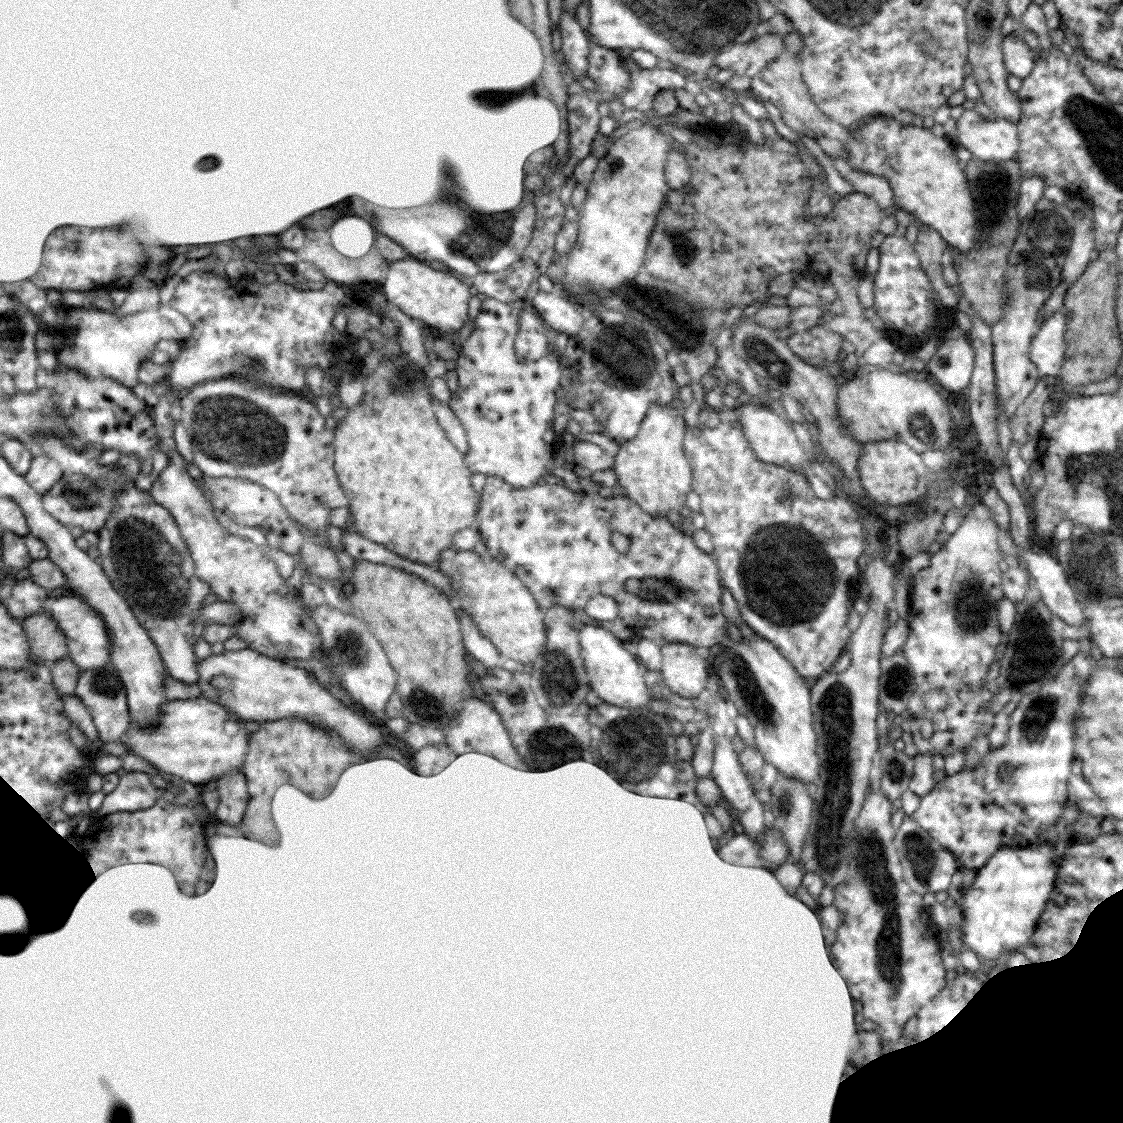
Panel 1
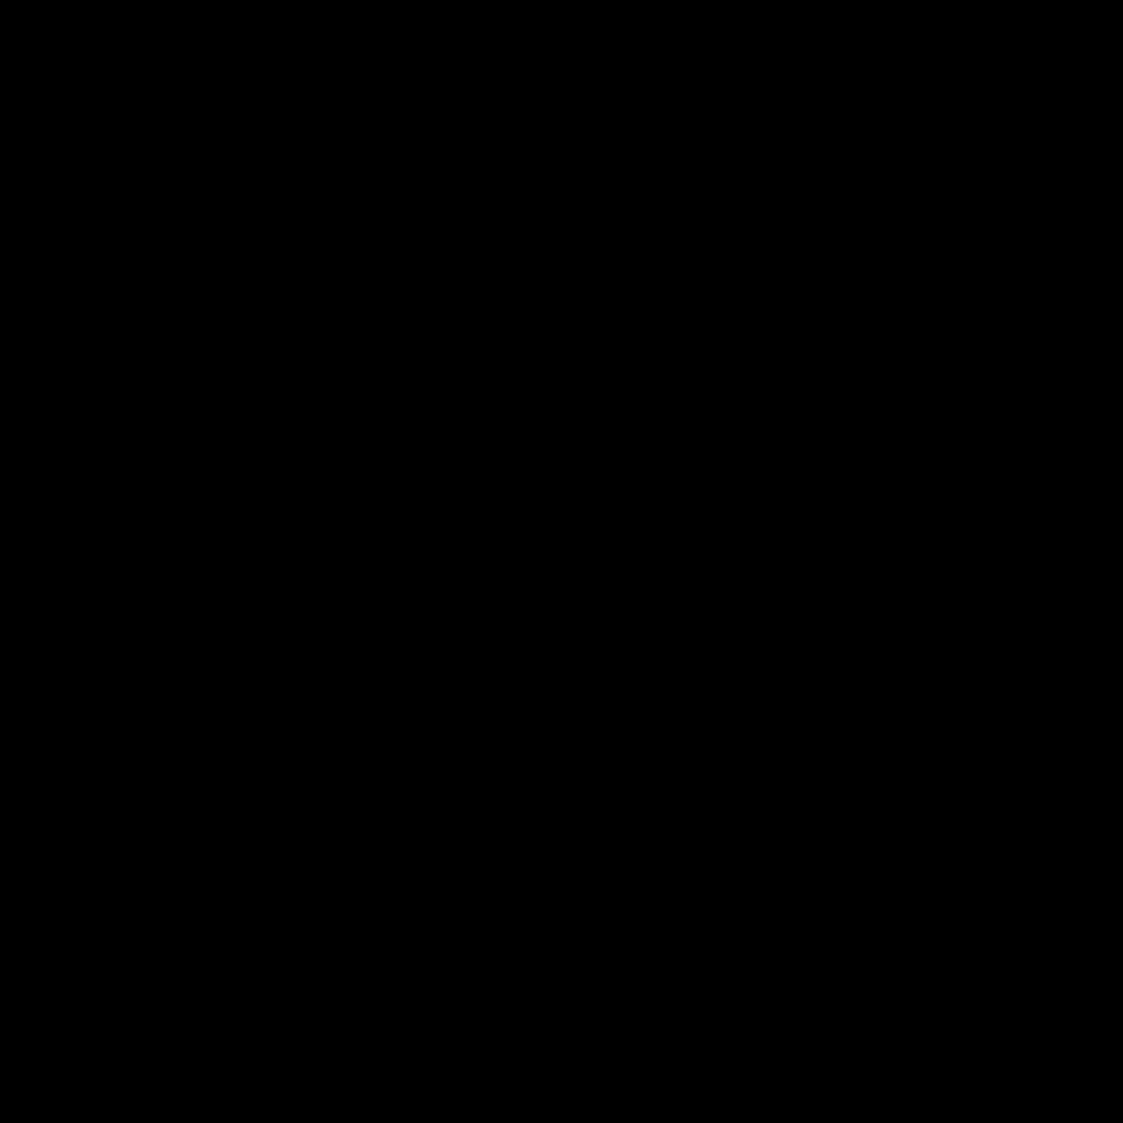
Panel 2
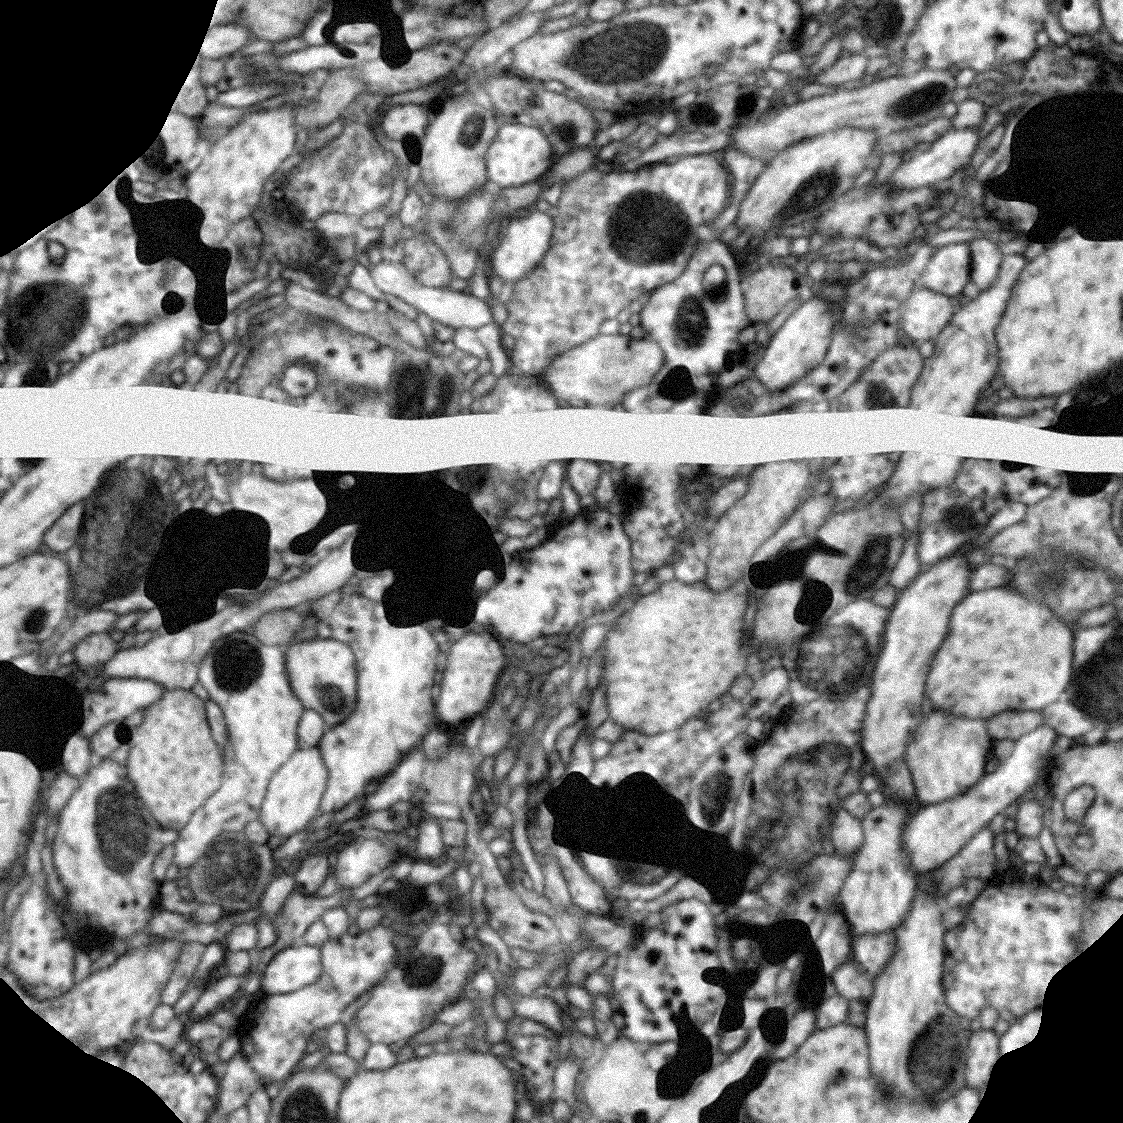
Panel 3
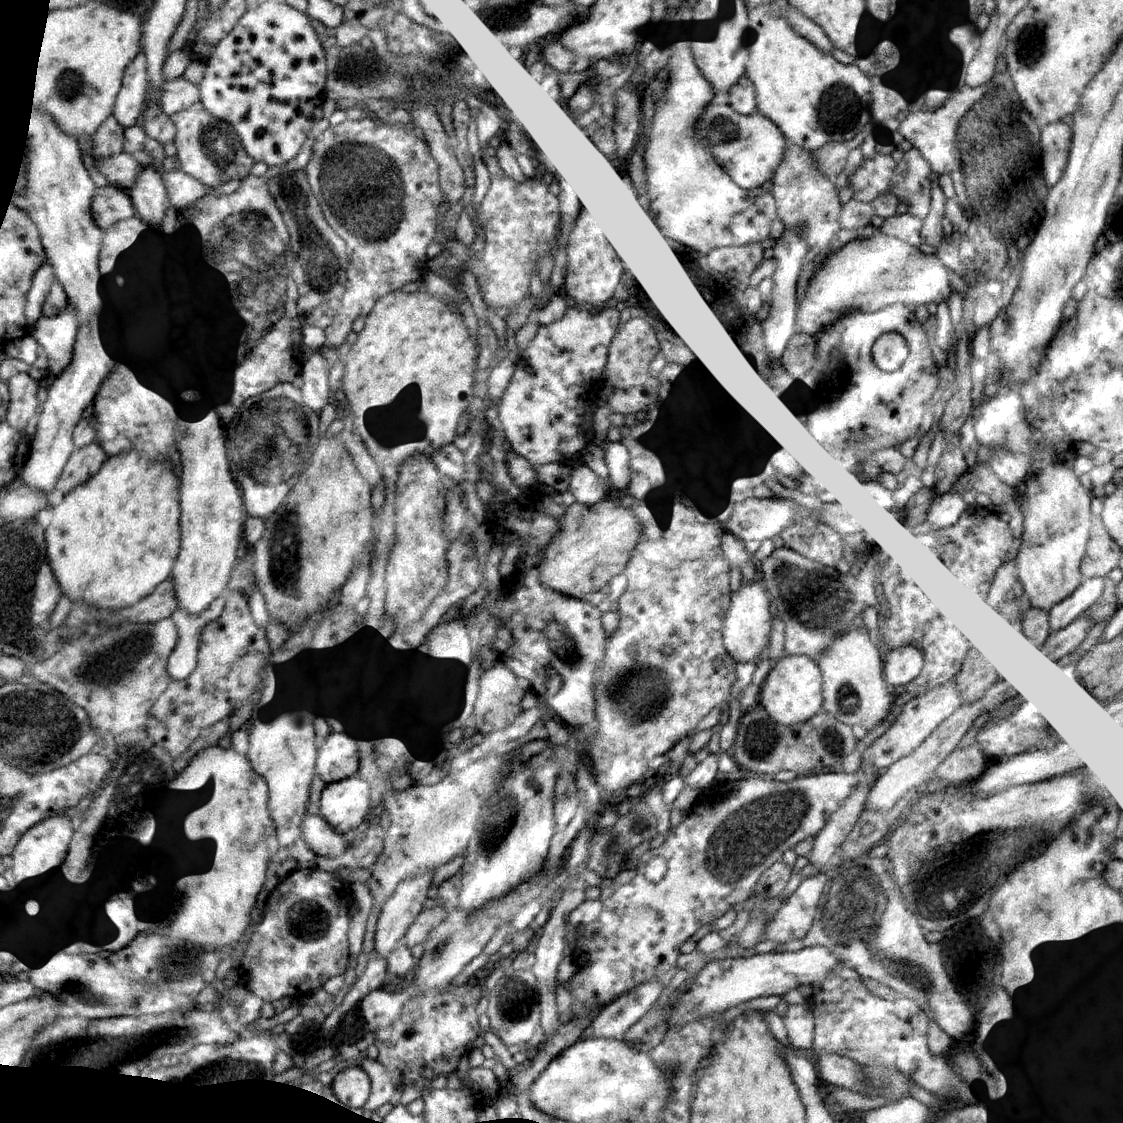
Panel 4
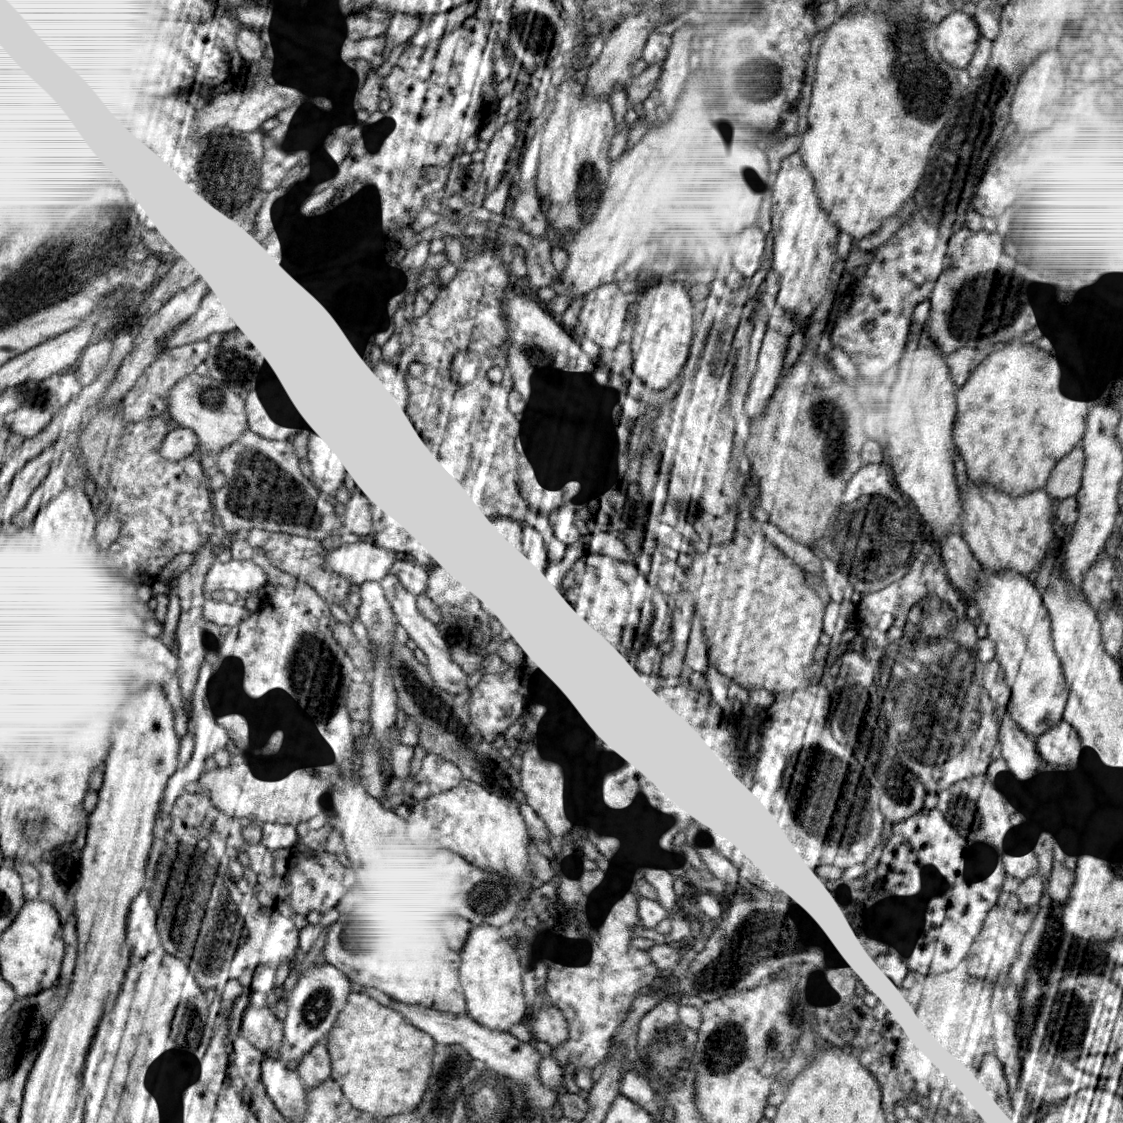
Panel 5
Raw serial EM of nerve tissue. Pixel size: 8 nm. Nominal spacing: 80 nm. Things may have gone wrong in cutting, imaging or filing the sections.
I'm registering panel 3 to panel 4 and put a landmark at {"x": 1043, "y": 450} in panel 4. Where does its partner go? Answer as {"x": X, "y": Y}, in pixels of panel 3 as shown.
{"x": 207, "y": 229}

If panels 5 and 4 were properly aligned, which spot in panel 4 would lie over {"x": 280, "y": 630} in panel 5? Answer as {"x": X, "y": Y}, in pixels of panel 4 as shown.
{"x": 859, "y": 442}

